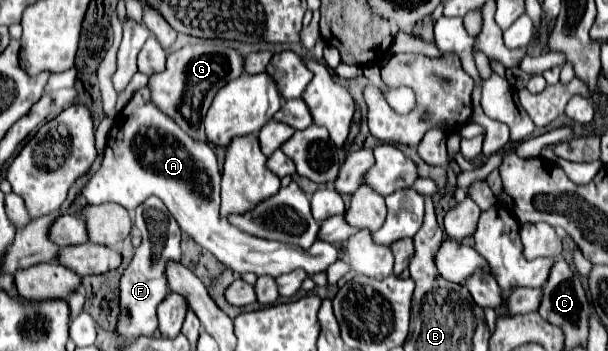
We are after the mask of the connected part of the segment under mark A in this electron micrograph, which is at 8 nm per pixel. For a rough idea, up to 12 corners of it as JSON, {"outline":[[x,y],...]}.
{"outline":[[140,88],[116,116],[88,204],[158,196],[240,274],[316,274],[338,260],[252,238],[220,218],[206,142]]}

